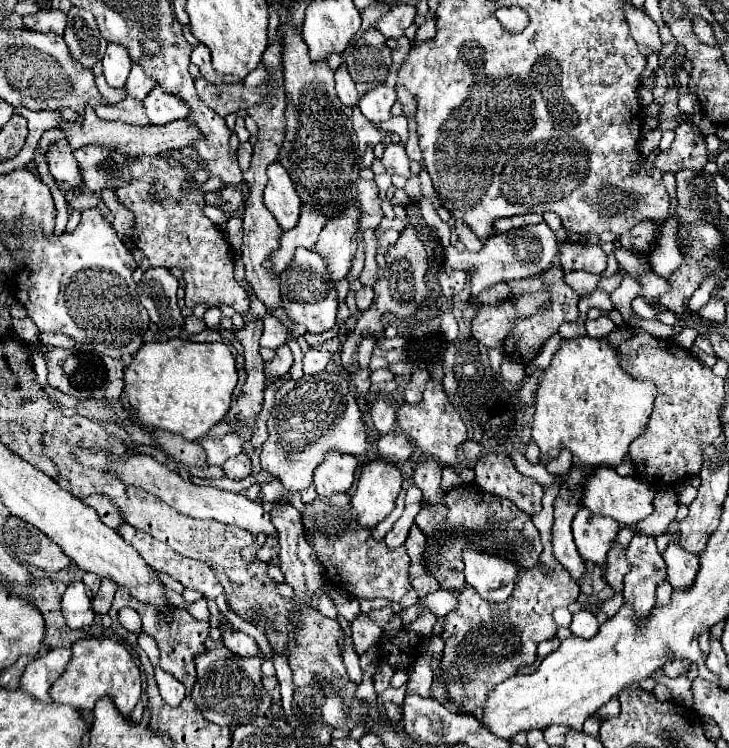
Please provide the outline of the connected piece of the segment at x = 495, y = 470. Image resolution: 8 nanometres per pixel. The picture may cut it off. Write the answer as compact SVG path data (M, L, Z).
M482 454L476 464L476 484L494 496L512 500L526 514L540 512L542 486L520 474L508 454Z

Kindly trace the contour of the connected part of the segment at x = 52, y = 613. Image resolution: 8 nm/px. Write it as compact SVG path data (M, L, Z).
M34 602L44 620L46 620L46 638L44 638L44 646L46 648L70 648L74 644L76 638L82 638L84 632L82 630L72 630L66 626L66 620L60 612L60 602Z

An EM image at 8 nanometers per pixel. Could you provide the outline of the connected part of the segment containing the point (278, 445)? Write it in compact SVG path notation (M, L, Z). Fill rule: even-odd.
M318 372L316 376L304 374L300 380L284 382L276 392L268 432L270 438L264 442L260 454L262 470L278 476L290 492L300 492L312 482L312 472L328 450L336 448L340 452L364 456L368 446L366 424L346 378L328 372Z

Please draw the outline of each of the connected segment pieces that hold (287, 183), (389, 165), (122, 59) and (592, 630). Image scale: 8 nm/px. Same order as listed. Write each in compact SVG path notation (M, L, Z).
M280 162L268 166L268 186L264 190L264 204L274 214L282 230L290 230L300 216L300 196Z
M386 144L382 164L388 174L400 174L404 178L410 178L410 158L402 144Z
M108 44L106 56L104 56L102 62L104 62L106 82L112 88L124 88L126 78L130 74L130 66L132 66L128 50L124 46L120 46L120 44Z
M580 610L574 614L572 618L572 624L570 624L570 630L574 636L582 636L582 638L592 638L596 636L600 628L600 622L596 620L596 614L594 612L588 612L588 610Z

